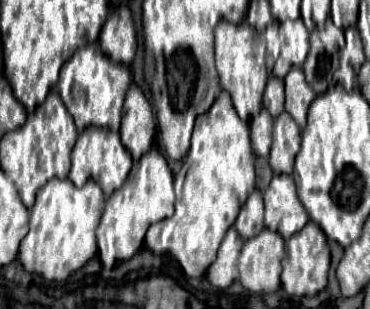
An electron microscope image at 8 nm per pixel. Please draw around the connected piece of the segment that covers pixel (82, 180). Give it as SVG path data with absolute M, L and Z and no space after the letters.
M90 126L78 136L74 145L74 150L72 150L72 168L70 168L68 178L76 186L84 186L88 180L96 180L100 184L104 196L110 196L112 192L116 192L118 188L122 188L122 184L124 184L130 168L132 168L132 158L128 154L128 150L122 146L118 132Z

